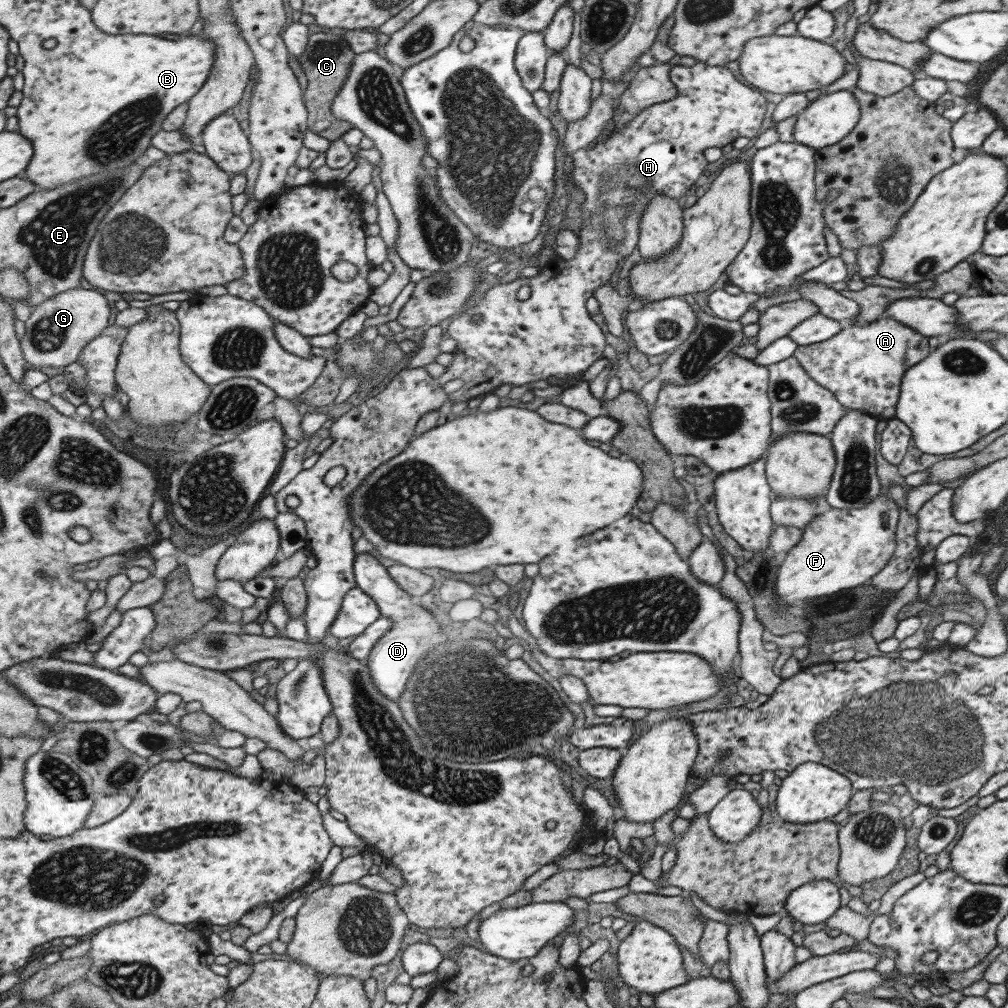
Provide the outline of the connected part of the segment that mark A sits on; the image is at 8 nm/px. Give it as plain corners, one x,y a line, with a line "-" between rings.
883,316
866,326
843,326
835,336
823,342
797,345
792,355
815,382
835,395
839,404
888,420
895,414
903,373
931,351
927,339
912,328

